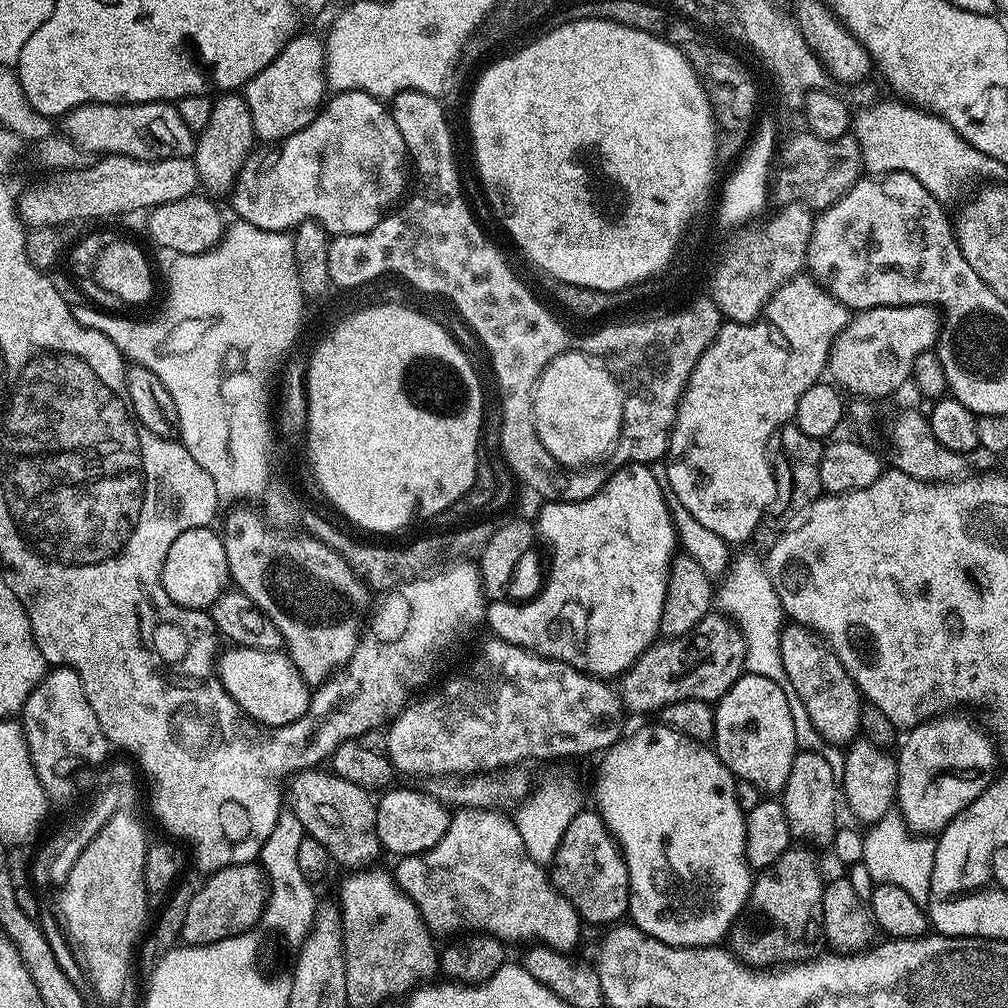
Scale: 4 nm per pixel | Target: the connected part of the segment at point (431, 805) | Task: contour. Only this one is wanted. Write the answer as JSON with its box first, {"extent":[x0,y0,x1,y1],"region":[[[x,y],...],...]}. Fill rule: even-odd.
{"extent":[376,788,449,858],"region":[[[395,788],[385,791],[376,800],[376,825],[381,849],[385,853],[393,852],[396,858],[428,852],[439,842],[442,834],[446,834],[449,809],[431,791],[415,792],[412,788]]]}

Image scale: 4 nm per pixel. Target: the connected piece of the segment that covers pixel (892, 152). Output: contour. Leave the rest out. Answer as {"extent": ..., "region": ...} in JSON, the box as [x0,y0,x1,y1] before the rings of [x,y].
{"extent":[850,99,1006,198],"region":[[[899,99],[880,100],[877,104],[872,104],[869,108],[864,108],[860,113],[855,113],[854,119],[850,124],[850,132],[856,136],[858,146],[861,150],[861,158],[863,167],[870,170],[872,174],[887,174],[889,172],[905,172],[914,178],[918,178],[918,182],[922,182],[922,186],[926,186],[926,190],[930,190],[930,194],[937,198],[945,198],[952,192],[952,187],[956,184],[959,176],[972,176],[975,172],[981,172],[984,176],[992,176],[988,178],[1000,178],[1003,172],[1006,172],[1006,166],[1002,162],[998,162],[994,158],[984,156],[974,146],[970,146],[970,142],[966,142],[956,131],[944,121],[942,116],[934,116],[930,112],[923,111],[907,102],[901,102]]]}

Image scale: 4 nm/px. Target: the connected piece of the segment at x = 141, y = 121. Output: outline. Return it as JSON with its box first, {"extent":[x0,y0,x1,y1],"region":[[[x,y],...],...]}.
{"extent":[63,102,197,160],"region":[[[168,102],[154,104],[80,104],[63,117],[63,135],[84,154],[129,156],[135,160],[165,160],[175,156],[191,157],[197,137],[182,122],[179,107]]]}

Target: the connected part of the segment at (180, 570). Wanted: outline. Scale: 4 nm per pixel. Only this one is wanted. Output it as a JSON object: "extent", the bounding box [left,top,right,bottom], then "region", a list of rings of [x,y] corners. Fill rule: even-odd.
{"extent":[162,527,229,609],"region":[[[211,527],[186,530],[186,534],[178,534],[174,546],[170,546],[170,554],[166,554],[166,562],[162,566],[162,586],[166,594],[170,594],[172,601],[184,608],[211,609],[212,603],[229,587],[228,558],[224,549],[224,541],[221,533],[212,531]]]}

